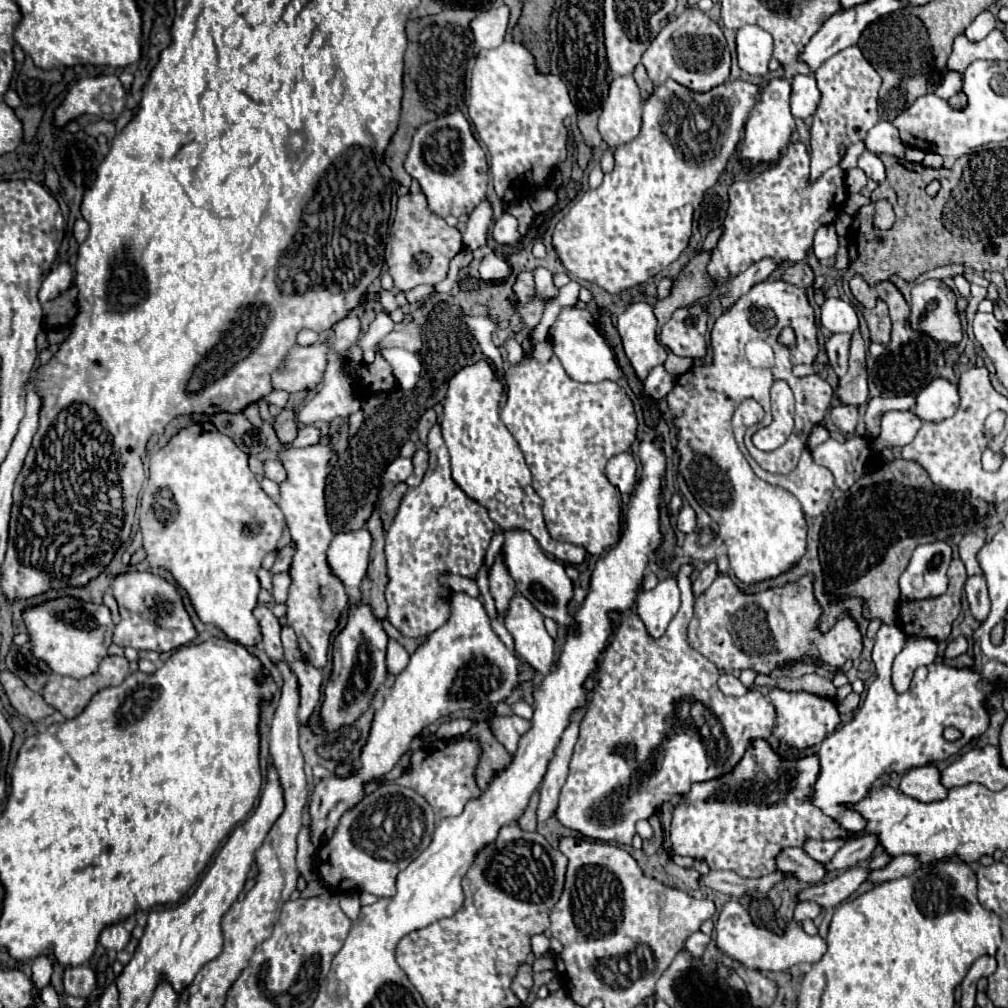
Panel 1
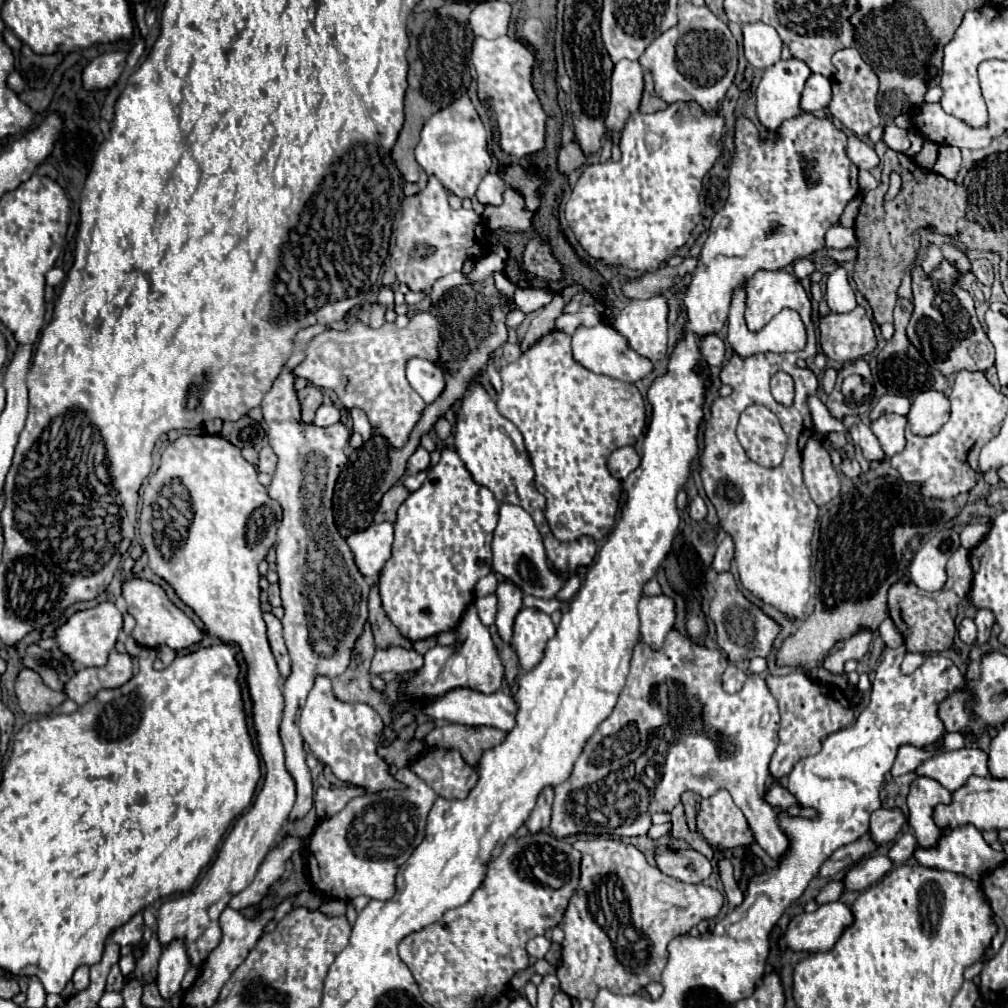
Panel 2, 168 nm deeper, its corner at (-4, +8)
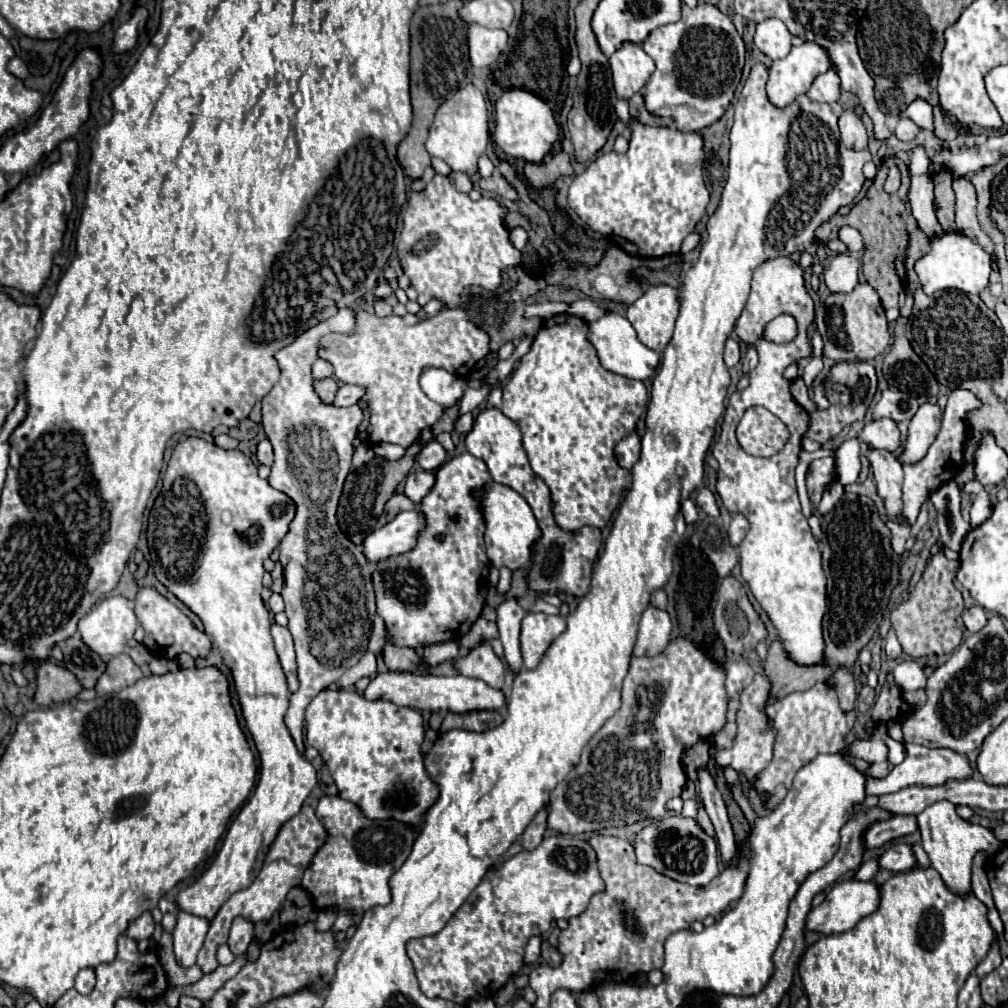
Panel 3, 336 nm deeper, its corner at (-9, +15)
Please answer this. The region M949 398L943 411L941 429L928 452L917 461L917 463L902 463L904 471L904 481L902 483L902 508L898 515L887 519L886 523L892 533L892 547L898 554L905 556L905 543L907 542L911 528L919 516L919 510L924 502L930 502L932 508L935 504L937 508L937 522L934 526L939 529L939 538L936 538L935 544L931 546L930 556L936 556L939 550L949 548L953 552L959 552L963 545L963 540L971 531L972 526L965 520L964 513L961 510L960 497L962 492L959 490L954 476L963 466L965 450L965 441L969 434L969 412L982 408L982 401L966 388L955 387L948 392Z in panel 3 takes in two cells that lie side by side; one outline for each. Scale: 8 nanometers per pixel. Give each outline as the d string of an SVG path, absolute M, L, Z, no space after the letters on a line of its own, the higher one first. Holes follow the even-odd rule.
M955 387L948 392L949 398L943 411L941 429L928 452L917 463L902 463L904 481L902 483L902 508L898 515L887 519L886 523L892 533L892 547L898 554L905 556L905 543L907 542L911 528L919 516L919 510L924 502L929 502L932 492L935 492L942 484L949 482L963 466L965 441L969 434L969 412L982 408L982 401L966 388Z
M951 479L929 497L932 508L933 504L937 508L937 522L934 522L934 526L939 528L939 538L936 538L937 541L931 546L930 556L936 556L939 550L945 548L960 553L963 540L972 529L965 520L964 513L960 511L962 492L957 486L955 480Z

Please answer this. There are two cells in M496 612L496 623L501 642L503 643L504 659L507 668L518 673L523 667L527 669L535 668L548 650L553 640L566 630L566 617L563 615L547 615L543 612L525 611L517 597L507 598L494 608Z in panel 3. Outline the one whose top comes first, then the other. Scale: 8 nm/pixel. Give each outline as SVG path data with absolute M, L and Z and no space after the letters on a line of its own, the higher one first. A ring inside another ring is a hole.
M517 597L507 598L494 608L496 623L501 642L503 643L504 659L507 668L518 673L524 667L520 650L520 627L527 611L519 605Z
M529 612L520 627L520 650L524 667L535 668L553 640L566 630L566 617Z

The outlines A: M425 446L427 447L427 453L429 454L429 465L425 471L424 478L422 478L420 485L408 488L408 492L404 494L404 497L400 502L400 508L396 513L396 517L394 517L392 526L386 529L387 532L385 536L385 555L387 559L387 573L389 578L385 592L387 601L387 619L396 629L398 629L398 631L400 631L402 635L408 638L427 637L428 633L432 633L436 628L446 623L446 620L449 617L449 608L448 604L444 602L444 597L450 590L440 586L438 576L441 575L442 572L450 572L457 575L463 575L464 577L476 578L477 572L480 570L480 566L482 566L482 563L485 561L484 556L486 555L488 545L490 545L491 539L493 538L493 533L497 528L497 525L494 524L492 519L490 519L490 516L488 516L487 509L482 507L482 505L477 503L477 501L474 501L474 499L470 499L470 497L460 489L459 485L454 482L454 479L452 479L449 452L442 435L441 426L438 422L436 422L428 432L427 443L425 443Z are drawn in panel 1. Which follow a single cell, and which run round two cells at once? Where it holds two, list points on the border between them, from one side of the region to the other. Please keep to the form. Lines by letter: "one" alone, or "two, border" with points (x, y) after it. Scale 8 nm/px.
A: one

